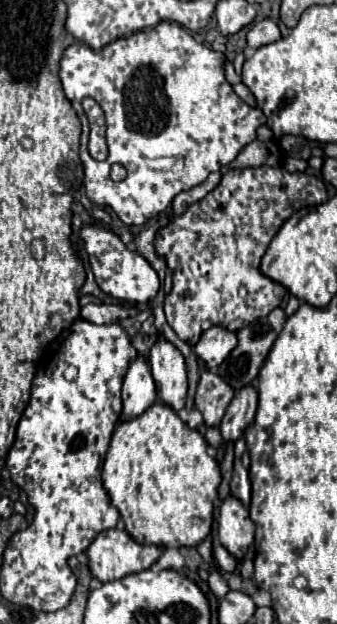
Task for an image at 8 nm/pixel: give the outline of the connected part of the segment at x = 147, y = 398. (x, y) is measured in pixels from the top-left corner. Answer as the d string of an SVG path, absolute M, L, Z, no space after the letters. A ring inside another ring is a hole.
M137 355L129 363L129 371L123 381L123 415L121 419L133 419L141 415L149 405L157 401L155 381L151 377L149 363L143 355Z

